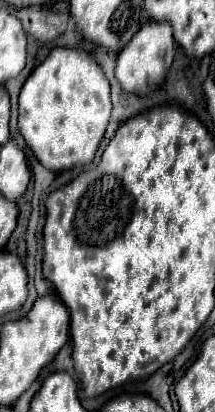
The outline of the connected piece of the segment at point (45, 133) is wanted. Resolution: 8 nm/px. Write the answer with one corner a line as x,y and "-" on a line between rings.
54,47
30,73
18,97
18,131
50,171
90,165
110,121
110,83
92,53

